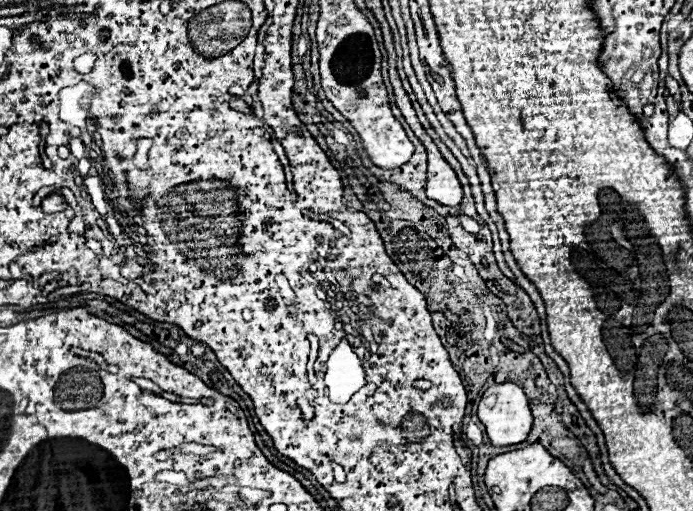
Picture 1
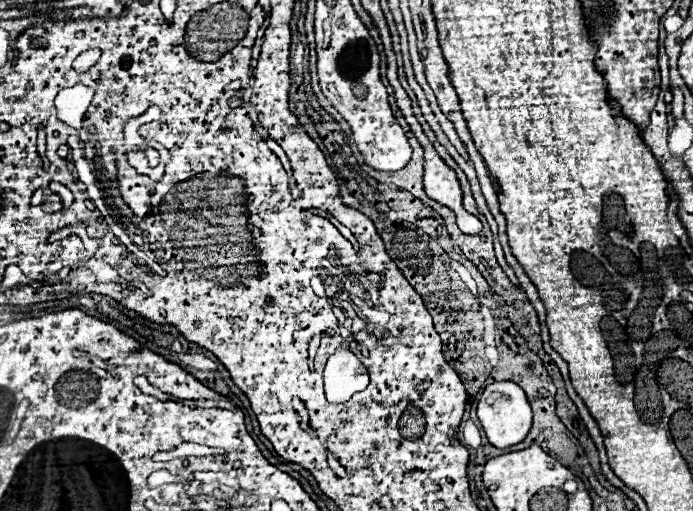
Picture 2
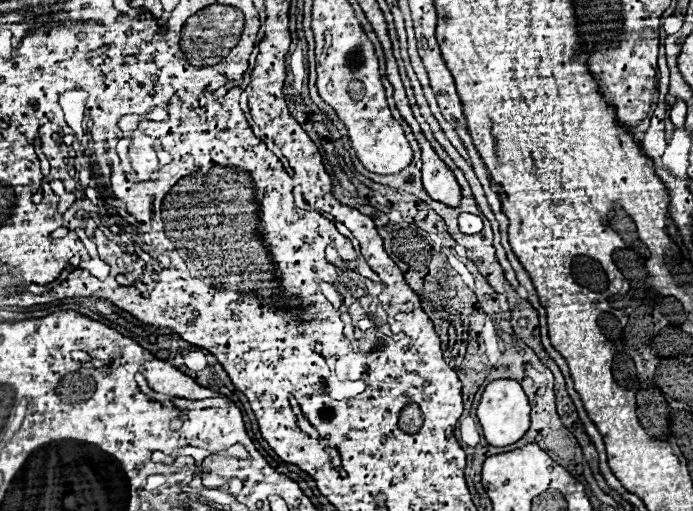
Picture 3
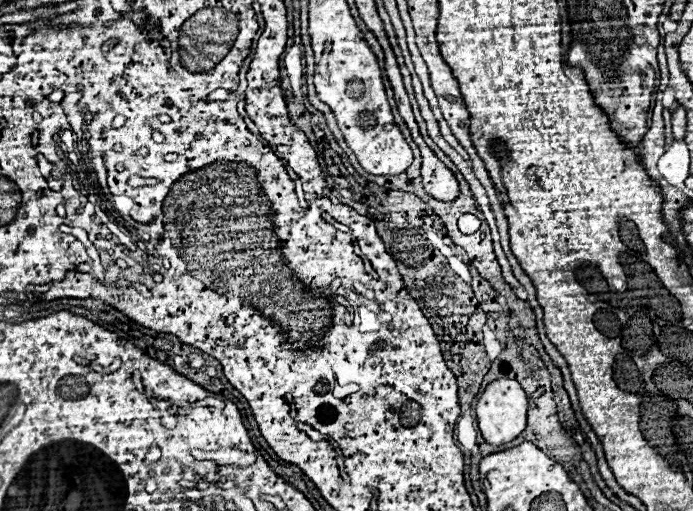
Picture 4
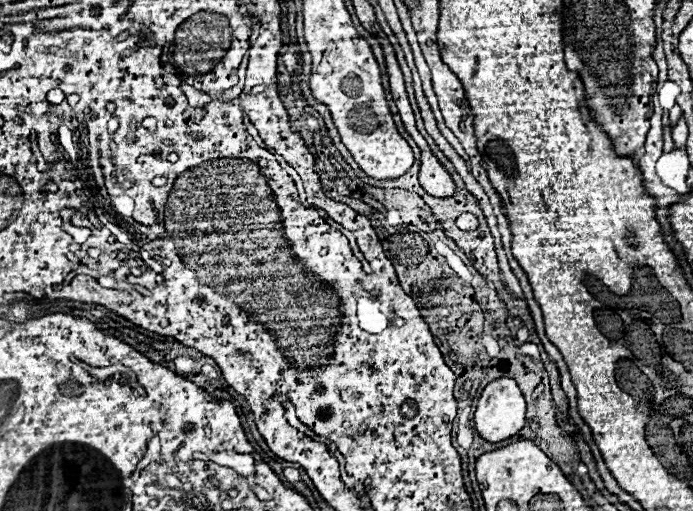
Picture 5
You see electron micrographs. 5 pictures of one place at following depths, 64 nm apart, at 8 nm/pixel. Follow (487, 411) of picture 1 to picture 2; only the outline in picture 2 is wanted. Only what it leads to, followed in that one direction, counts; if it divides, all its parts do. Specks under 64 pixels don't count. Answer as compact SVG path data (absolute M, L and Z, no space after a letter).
M510 380L502 382L492 382L490 386L484 388L480 402L478 402L478 420L482 422L482 428L486 432L486 438L492 446L496 448L508 448L526 438L532 426L532 410L526 400L524 390Z

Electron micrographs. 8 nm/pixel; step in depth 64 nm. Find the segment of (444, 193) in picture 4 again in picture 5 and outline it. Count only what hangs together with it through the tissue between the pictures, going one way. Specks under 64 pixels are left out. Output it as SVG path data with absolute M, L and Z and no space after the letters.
M422 156L422 168L420 168L420 186L430 194L438 198L446 198L454 194L454 180L446 172L446 168L436 160L436 156Z

